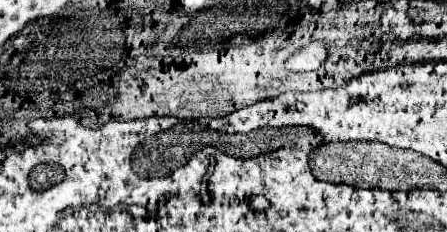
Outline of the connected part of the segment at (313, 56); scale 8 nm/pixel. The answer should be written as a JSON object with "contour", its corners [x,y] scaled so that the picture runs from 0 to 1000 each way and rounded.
{"contour":[[[698,177],[694,194],[667,211],[649,254],[640,254],[635,289],[649,315],[680,315],[680,306],[702,306],[729,263],[734,211],[725,177]]]}

